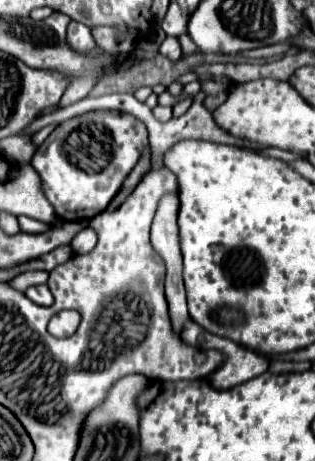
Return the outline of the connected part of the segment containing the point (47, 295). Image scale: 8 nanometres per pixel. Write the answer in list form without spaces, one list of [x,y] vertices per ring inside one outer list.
[[[47,284],[29,286],[27,292],[25,292],[25,296],[29,300],[33,300],[35,304],[39,304],[39,306],[51,306],[53,304],[53,294],[51,294],[51,290],[49,290]]]

